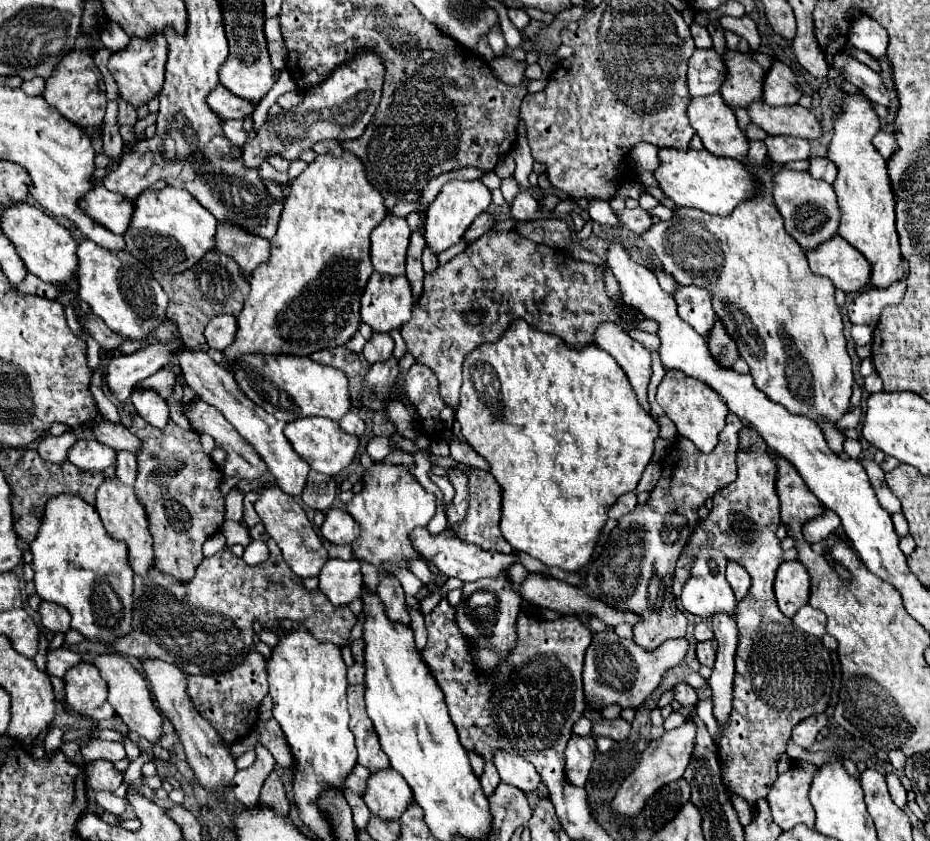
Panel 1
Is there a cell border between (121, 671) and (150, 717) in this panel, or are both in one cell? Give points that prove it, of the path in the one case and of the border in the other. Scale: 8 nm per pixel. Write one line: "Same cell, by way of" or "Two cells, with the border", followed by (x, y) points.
Same cell, by way of (135, 694)

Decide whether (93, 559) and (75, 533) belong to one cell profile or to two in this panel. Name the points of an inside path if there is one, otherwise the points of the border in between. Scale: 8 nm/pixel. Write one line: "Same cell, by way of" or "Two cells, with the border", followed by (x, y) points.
Same cell, by way of (84, 547)

